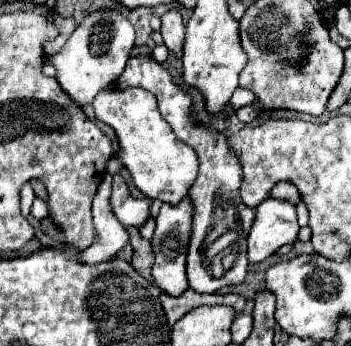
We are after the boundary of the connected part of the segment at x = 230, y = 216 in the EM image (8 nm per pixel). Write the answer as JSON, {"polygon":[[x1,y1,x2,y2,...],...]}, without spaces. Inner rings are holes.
{"polygon":[[139,55,127,61,127,67,119,75,115,89,141,87,151,91,157,97,159,111,163,119,173,127,177,139,187,143,199,157,199,175,189,191,189,199,193,205,193,221,191,221,191,237,187,249,187,281,189,287,197,293,215,293,227,285,243,283,247,275,247,235,255,221,255,209,247,207,239,197,239,187,243,179,241,161,231,151,227,131,213,131,201,123,197,123,191,115,191,95,185,87,177,85,171,73,153,59,153,55],[221,229,225,229,225,247,217,249,215,241,221,237]]}

